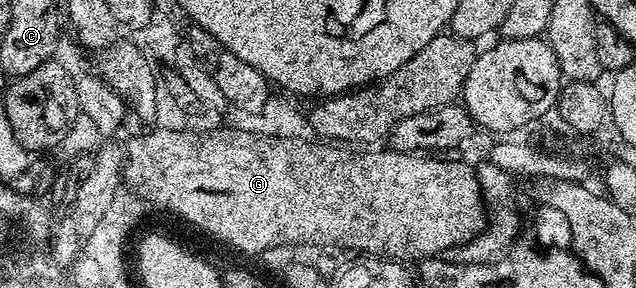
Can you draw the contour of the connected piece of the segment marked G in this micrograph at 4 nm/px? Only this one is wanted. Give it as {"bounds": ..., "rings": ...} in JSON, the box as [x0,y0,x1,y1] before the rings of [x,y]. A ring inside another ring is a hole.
{"bounds":[124,126,488,262],"rings":[[[161,126],[161,128],[154,128],[151,132],[146,132],[143,136],[138,136],[135,138],[131,144],[125,149],[125,165],[124,165],[124,180],[125,183],[131,184],[136,191],[142,196],[147,196],[154,204],[159,204],[162,208],[167,208],[170,212],[179,212],[188,223],[194,228],[199,228],[202,232],[207,232],[210,236],[215,236],[218,240],[223,240],[226,244],[231,244],[234,248],[239,248],[242,252],[253,252],[253,254],[259,254],[264,250],[268,250],[269,247],[274,246],[284,246],[285,244],[300,246],[300,244],[331,244],[331,249],[337,250],[336,248],[351,248],[352,251],[358,252],[354,254],[365,254],[370,258],[385,258],[390,262],[417,262],[420,260],[425,260],[427,258],[438,258],[443,255],[443,253],[450,247],[456,247],[459,244],[463,244],[466,241],[473,239],[478,232],[482,231],[488,221],[488,208],[484,203],[483,190],[479,184],[478,175],[475,169],[469,164],[466,165],[462,160],[446,160],[450,158],[439,158],[434,154],[415,154],[413,152],[395,152],[393,150],[385,150],[386,152],[374,152],[378,150],[351,150],[346,146],[335,146],[330,142],[317,142],[318,144],[309,144],[305,138],[295,138],[286,136],[264,136],[260,133],[250,133],[244,130],[229,128],[227,126],[221,126],[216,129],[212,129],[210,132],[190,132],[183,131],[178,132],[167,126]]]}

